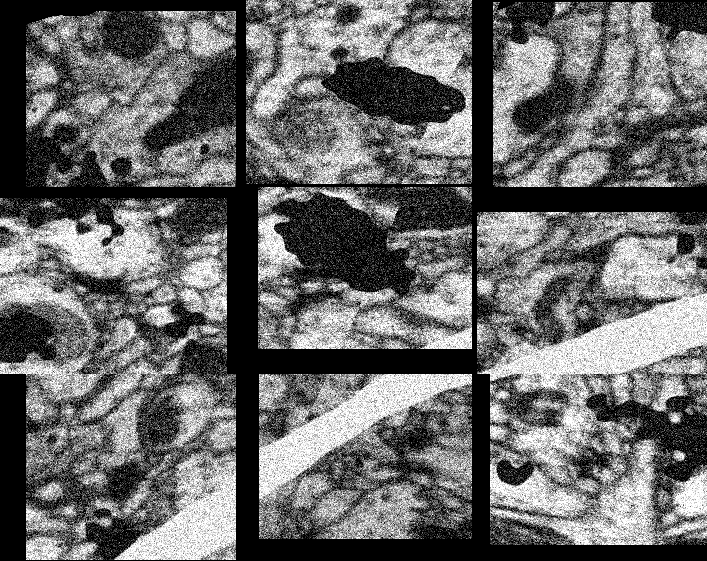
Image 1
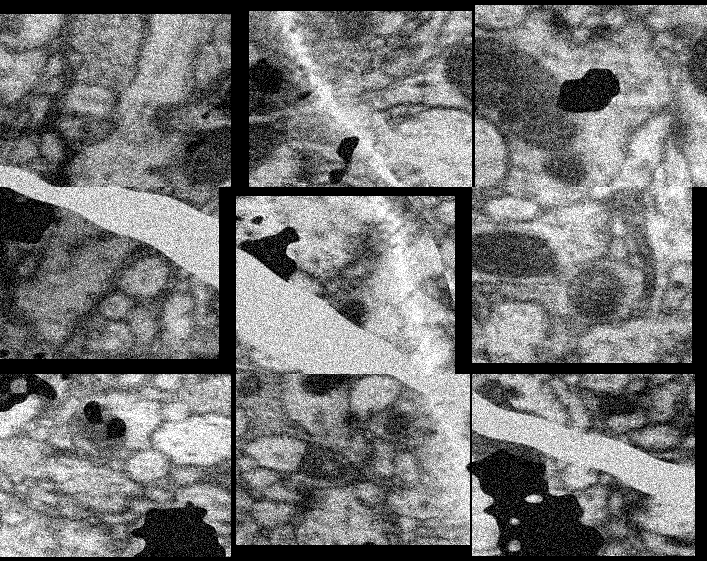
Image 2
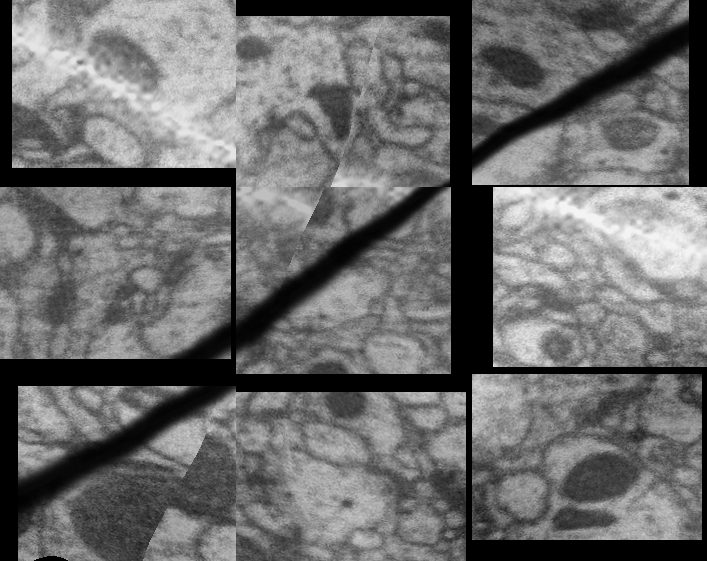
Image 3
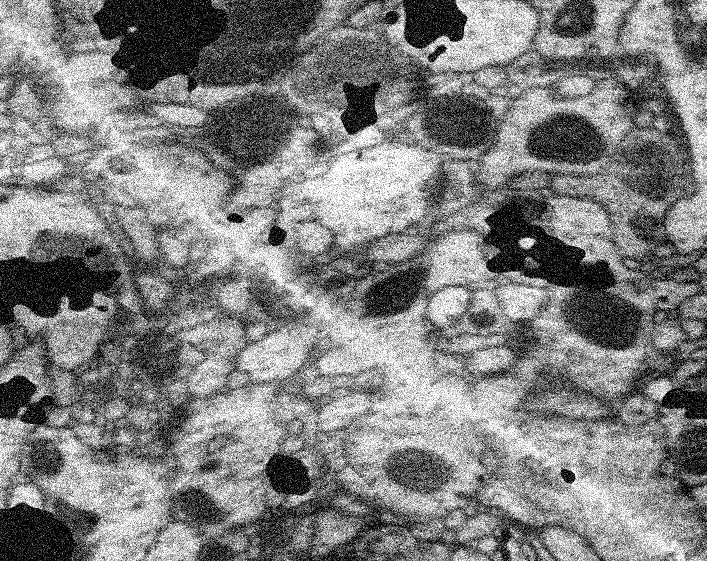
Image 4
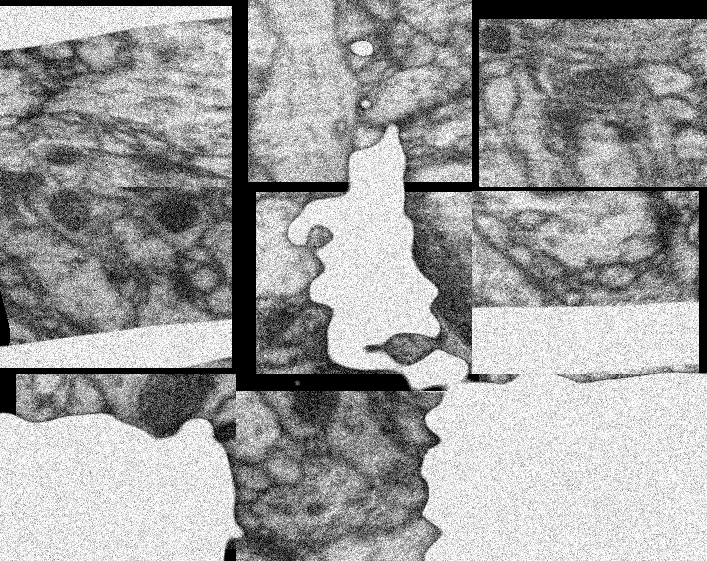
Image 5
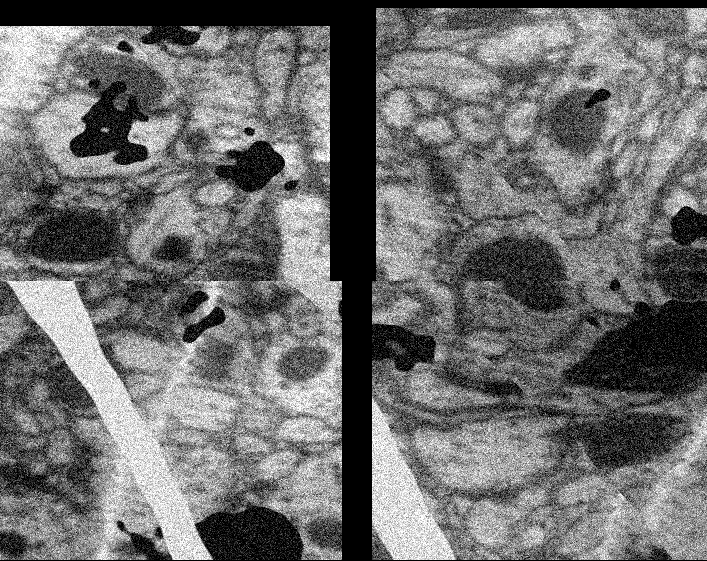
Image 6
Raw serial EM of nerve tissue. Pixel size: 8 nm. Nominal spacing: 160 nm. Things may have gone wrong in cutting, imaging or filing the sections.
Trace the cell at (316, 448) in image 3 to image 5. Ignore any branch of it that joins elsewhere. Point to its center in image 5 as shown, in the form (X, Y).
(695, 145)

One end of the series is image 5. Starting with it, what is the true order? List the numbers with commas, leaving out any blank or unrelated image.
5, 2, 4, 6, 1, 3

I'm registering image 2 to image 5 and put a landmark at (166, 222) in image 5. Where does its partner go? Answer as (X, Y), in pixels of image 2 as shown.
(484, 305)

